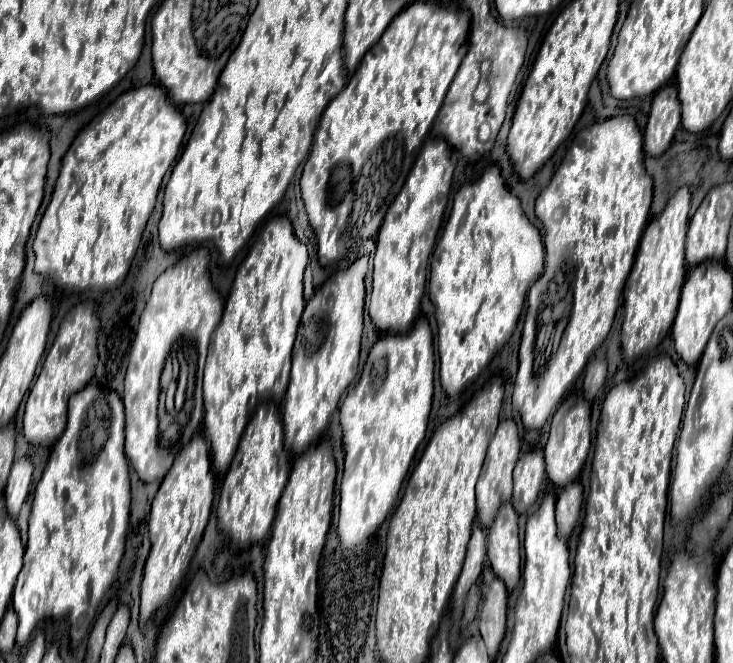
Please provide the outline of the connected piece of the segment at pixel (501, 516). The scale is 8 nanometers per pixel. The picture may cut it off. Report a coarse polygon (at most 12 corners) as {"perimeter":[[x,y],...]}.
{"perimeter":[[503,503],[487,557],[509,591],[521,579],[517,513]]}

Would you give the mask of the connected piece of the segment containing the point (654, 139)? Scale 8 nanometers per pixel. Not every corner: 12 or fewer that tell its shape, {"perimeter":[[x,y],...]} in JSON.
{"perimeter":[[677,89],[655,93],[645,153],[661,157],[681,123]]}

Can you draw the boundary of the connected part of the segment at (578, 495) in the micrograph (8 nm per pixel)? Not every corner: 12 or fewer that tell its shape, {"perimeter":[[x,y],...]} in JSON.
{"perimeter":[[577,481],[557,497],[557,533],[569,539],[581,513]]}

